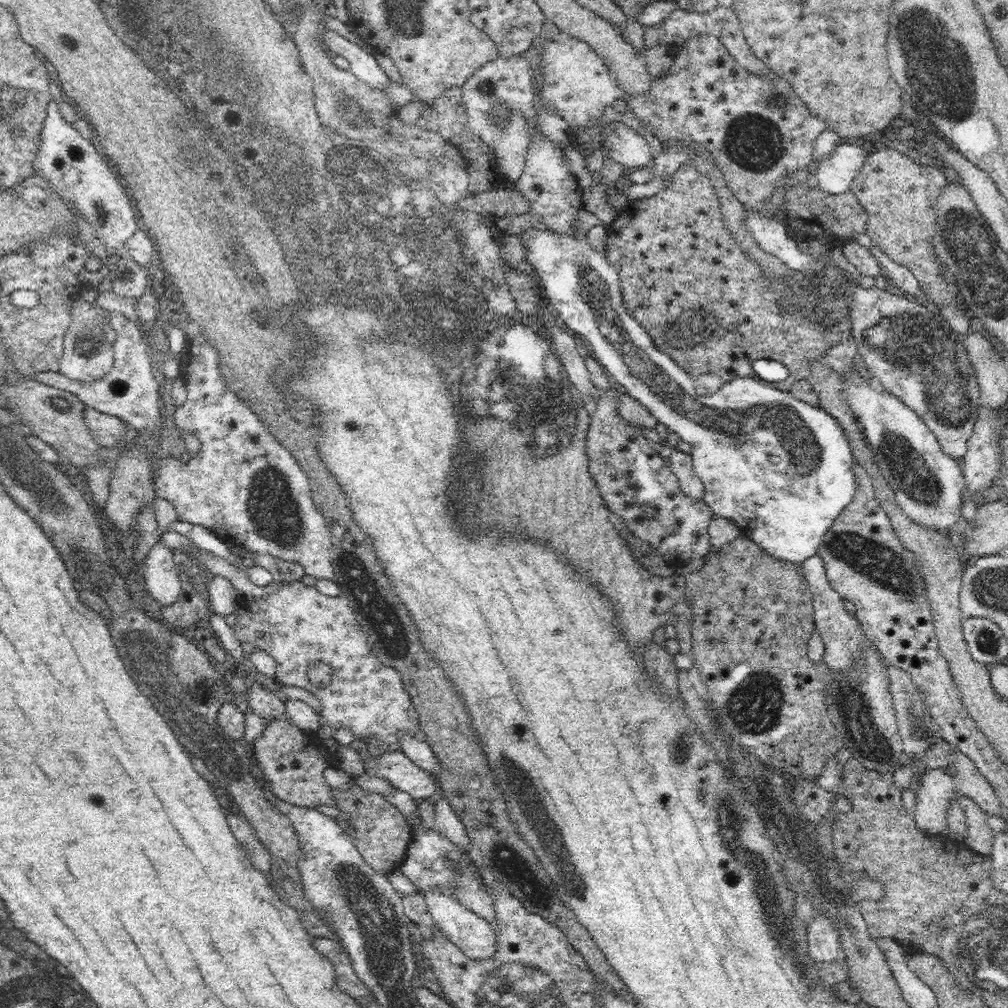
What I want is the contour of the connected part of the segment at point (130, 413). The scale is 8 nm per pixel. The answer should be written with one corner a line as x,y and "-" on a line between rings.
113,312
110,325
115,330
116,342
113,344
114,362
112,368
101,378
93,381
74,380
60,371
39,372
33,378
48,386
55,386
75,394
86,407
106,414
113,414
127,422
136,430
150,430
160,433
163,415
158,396
158,377
152,374
150,365
154,359
148,351
148,342
142,337
144,332
137,322
129,321
124,314

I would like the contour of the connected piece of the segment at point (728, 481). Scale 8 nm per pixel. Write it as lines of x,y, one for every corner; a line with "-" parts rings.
528,229
521,231
519,240
525,250
524,268
531,269
531,274
537,281
544,286
547,294
547,302
551,309
557,313
561,322
567,325
571,332
582,334
586,338
590,347
592,346
593,356
607,370
607,372
617,381
617,385
624,388
632,398
646,405
648,411
658,419
660,427
663,431
676,432
681,440
690,445
690,455
692,455
692,465
696,475
702,479
704,483
703,499
712,510
712,514
716,516
732,519
743,534
746,534
760,545
766,554
776,559
788,561
794,564
798,571
802,572
802,564
812,556
817,554
824,534
830,530
830,526
834,524
837,516
852,502
856,490
855,474
853,466
855,465
854,455
849,445
849,440
844,434
842,426
836,421
836,417
828,414
826,409
815,405
796,400
788,391
784,392
777,386
768,381
754,377
738,377
728,383
724,383
715,395
699,396
694,387
694,379
688,376
686,369
679,367
678,364
666,353
661,352
652,343
652,337
648,336
648,331
628,313
628,309
622,304
622,283
620,283
620,275
618,269
614,265
608,263
605,253
598,252
592,244
584,237
572,237
572,235
564,235
556,233
556,231
548,231
546,229

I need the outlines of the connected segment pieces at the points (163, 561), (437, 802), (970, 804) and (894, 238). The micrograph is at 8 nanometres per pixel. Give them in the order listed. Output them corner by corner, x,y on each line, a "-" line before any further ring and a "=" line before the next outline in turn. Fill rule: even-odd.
162,541
151,545
145,565
145,582
148,594
162,607
176,602
181,591
181,581
176,568
174,551
164,545
=
438,797
433,800
433,803
436,831
439,832
440,836
445,836
450,842
468,852
471,848
471,841
456,811
450,806
449,802
=
959,795
959,805
964,811
968,826
962,843
983,855
992,852
995,832
988,825
988,815
970,797
=
880,143
878,151
870,153
864,160
850,190
868,214
866,234
872,244
914,273
923,289
923,299
930,300
938,308
954,302
967,310
954,278
940,273
942,262
932,248
937,198
940,189
947,184
948,180
938,167
914,163
906,154

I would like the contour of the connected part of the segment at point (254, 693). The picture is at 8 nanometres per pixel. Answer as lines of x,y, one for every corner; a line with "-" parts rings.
248,678
248,704
252,710
266,723
270,720
286,720
286,705
274,692
264,689
261,685

